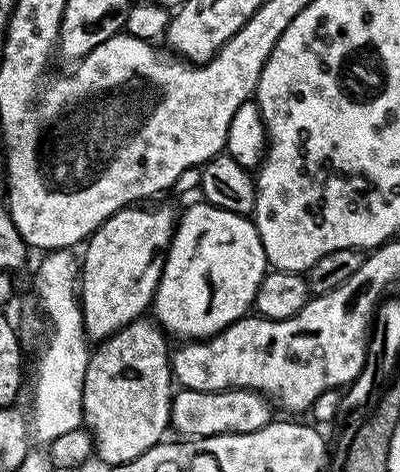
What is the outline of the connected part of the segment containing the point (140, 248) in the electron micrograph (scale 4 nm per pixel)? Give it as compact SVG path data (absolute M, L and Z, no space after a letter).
M128 206L113 213L89 237L82 249L83 328L92 341L106 340L117 330L140 319L152 307L155 291L163 276L167 248L175 235L177 216L167 208L143 207L147 206Z

